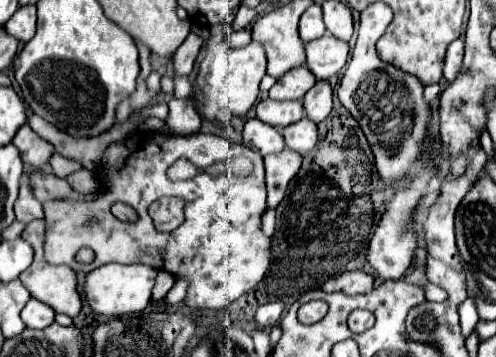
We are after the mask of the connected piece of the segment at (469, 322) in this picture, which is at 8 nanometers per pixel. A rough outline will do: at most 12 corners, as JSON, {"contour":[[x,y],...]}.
{"contour":[[470,297],[458,305],[462,337],[468,339],[478,323]]}

